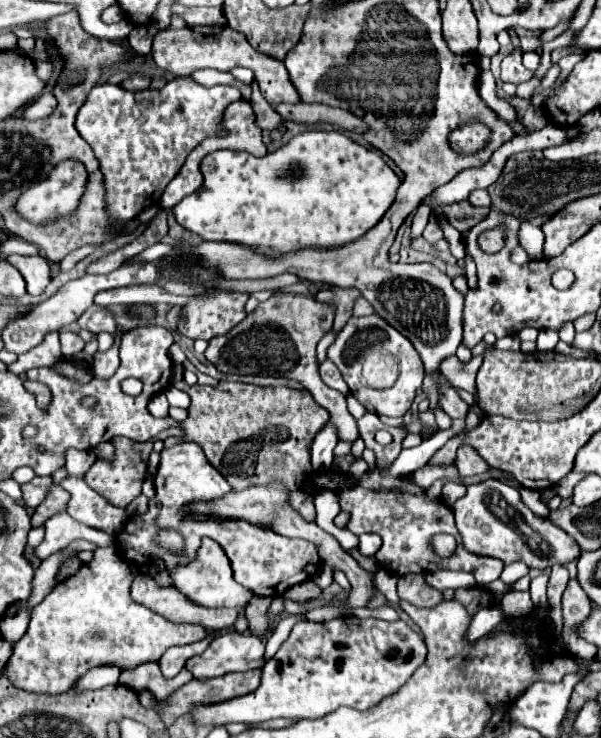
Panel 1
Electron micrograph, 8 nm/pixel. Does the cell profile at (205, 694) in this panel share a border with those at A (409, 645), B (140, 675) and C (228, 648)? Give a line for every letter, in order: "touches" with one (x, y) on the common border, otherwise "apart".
A: touches (232, 697)
B: touches (177, 690)
C: touches (226, 673)

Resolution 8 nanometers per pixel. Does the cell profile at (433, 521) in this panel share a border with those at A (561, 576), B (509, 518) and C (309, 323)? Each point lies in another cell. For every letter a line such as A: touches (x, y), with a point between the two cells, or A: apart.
A: apart
B: touches (467, 549)
C: touches (357, 428)

